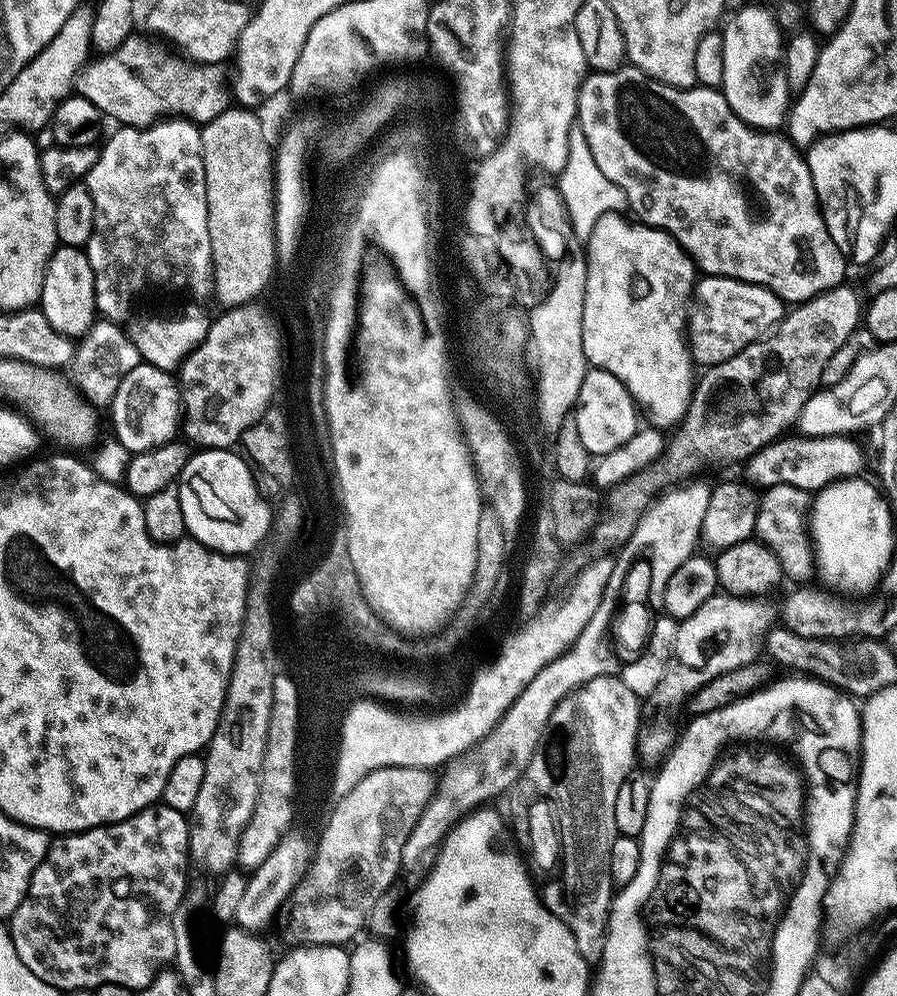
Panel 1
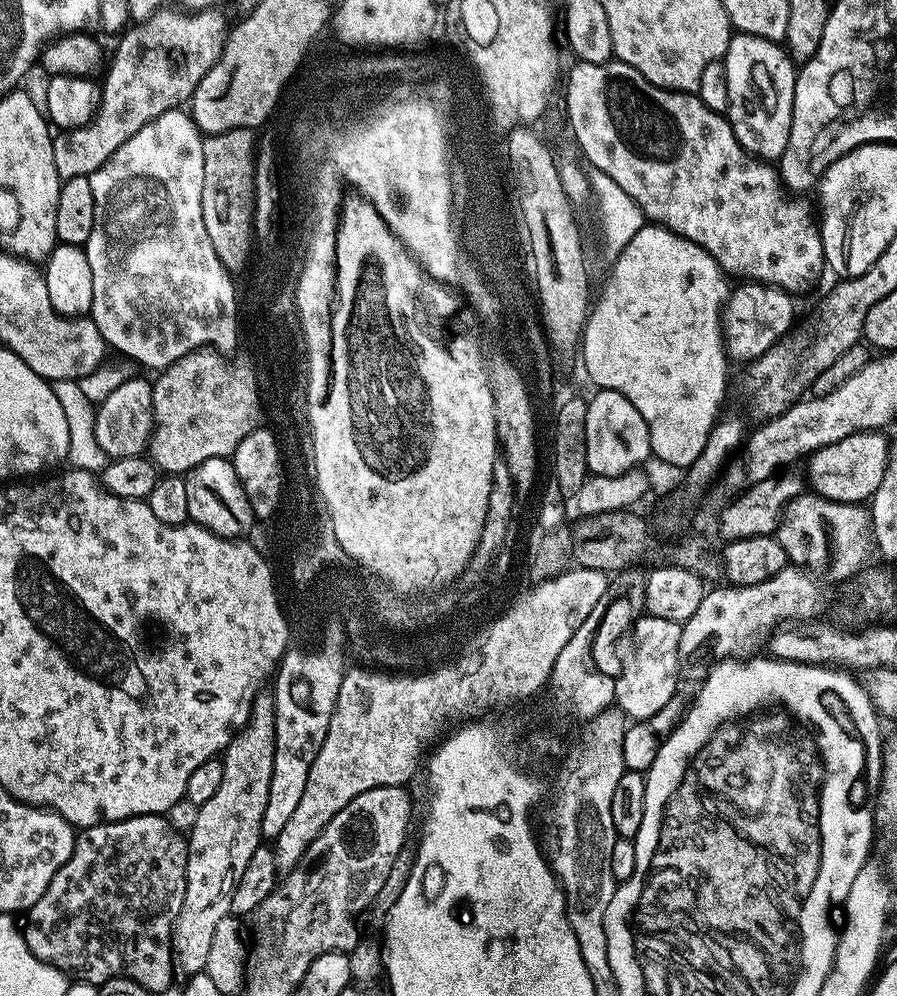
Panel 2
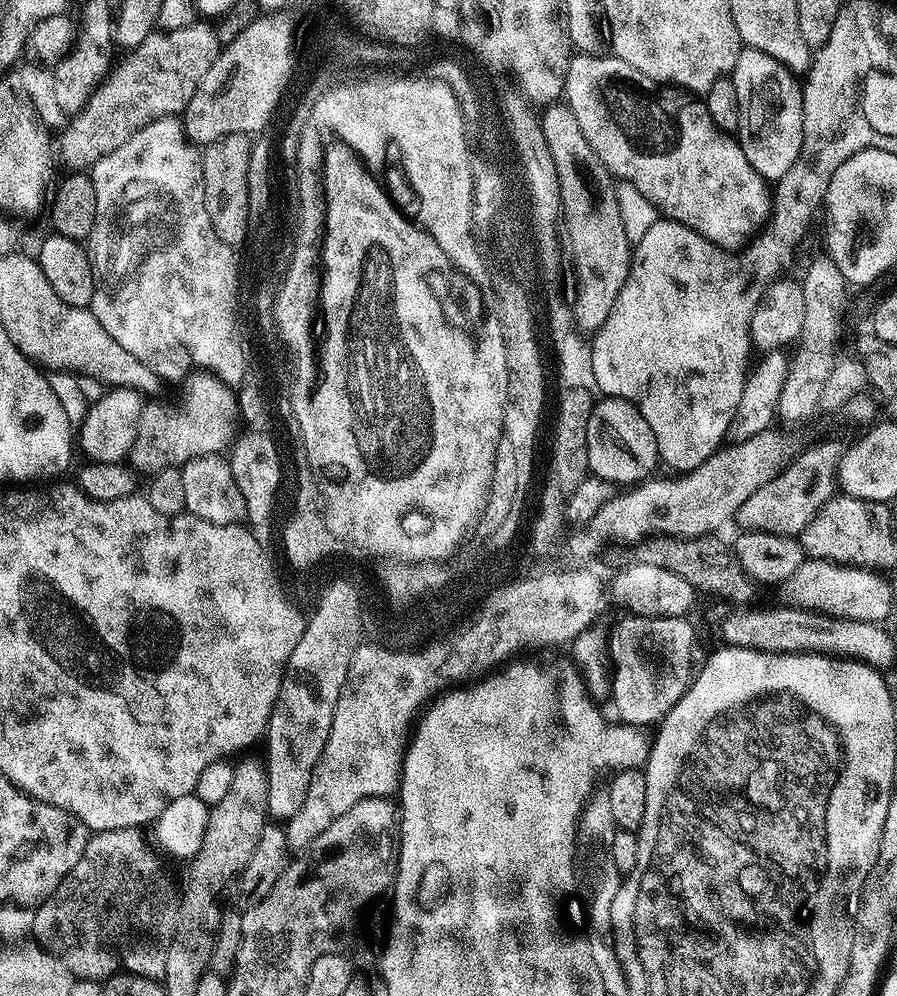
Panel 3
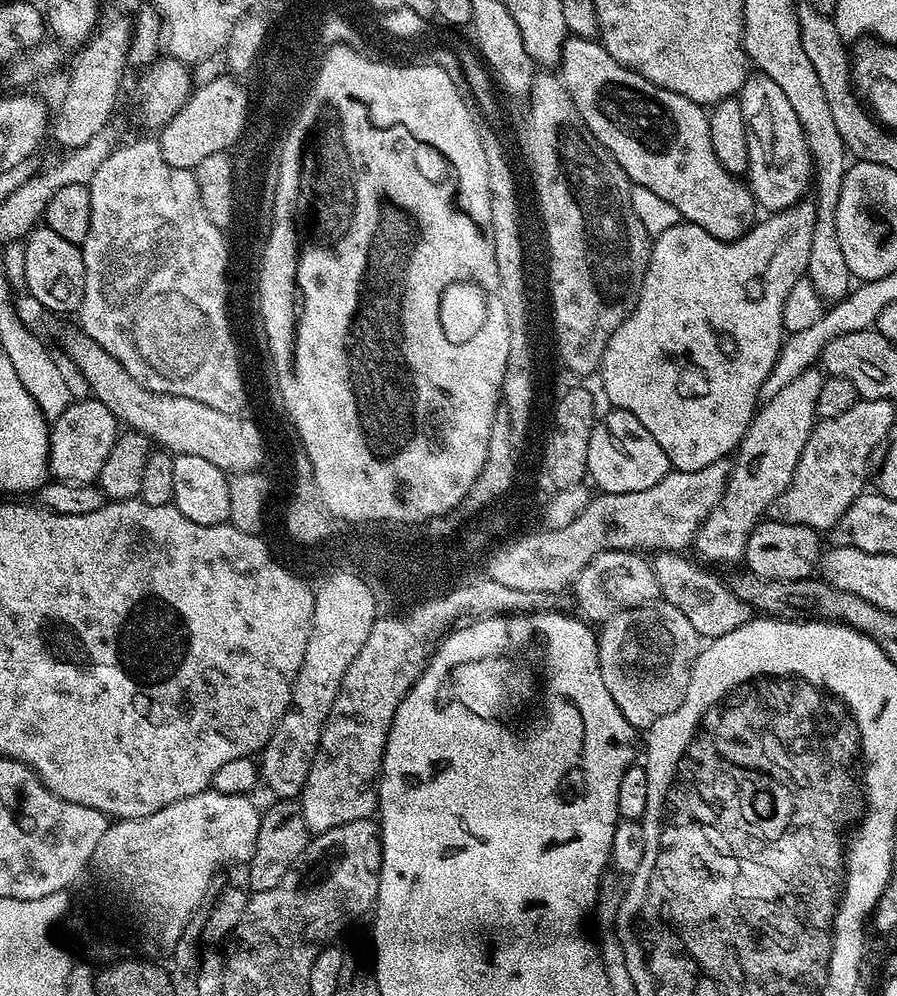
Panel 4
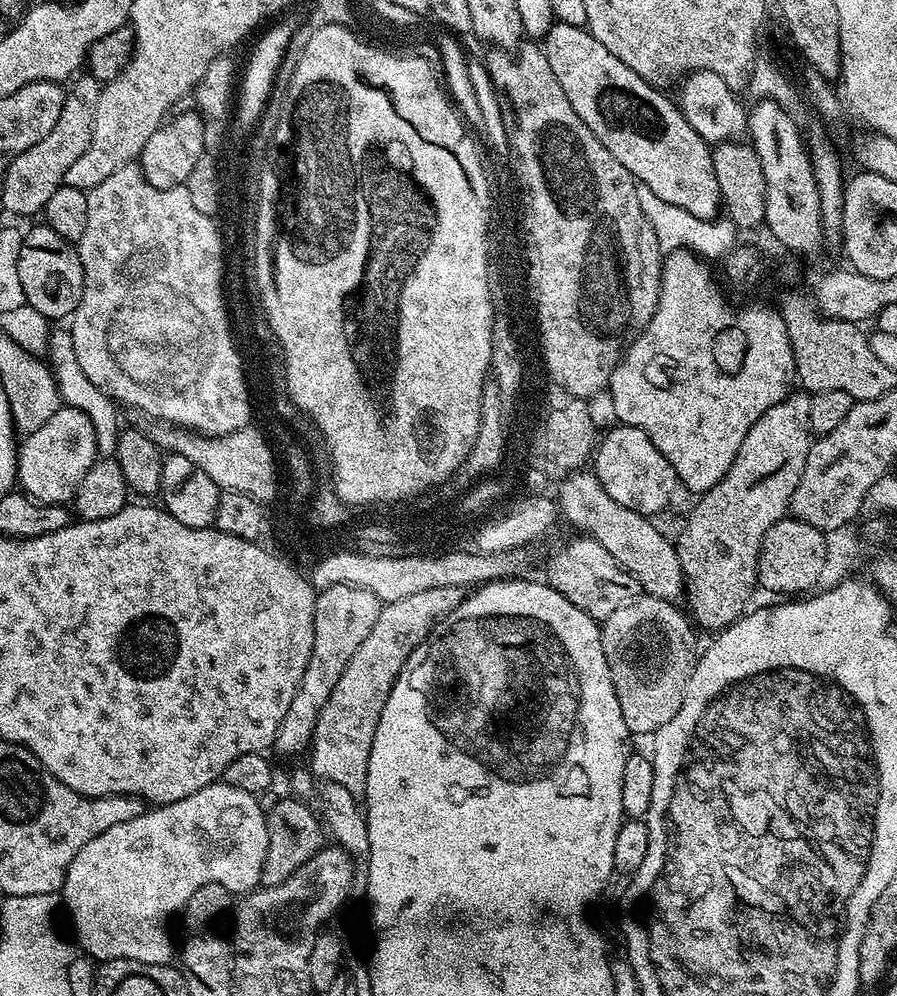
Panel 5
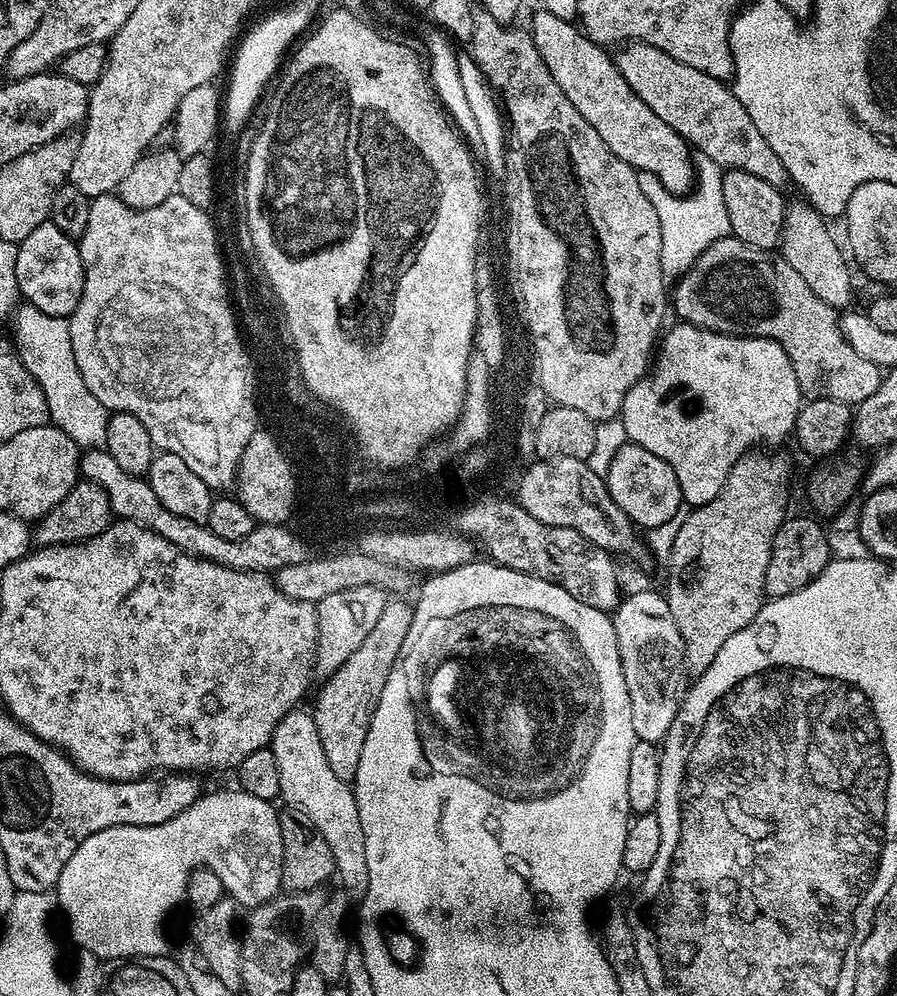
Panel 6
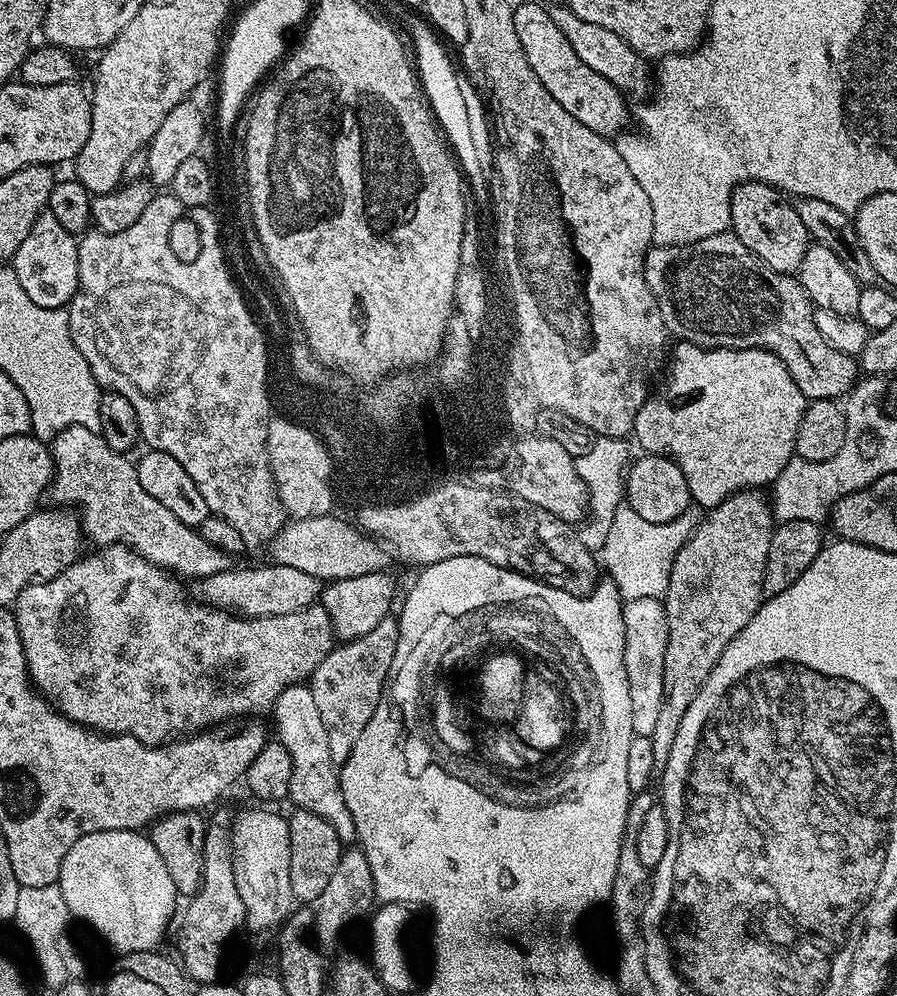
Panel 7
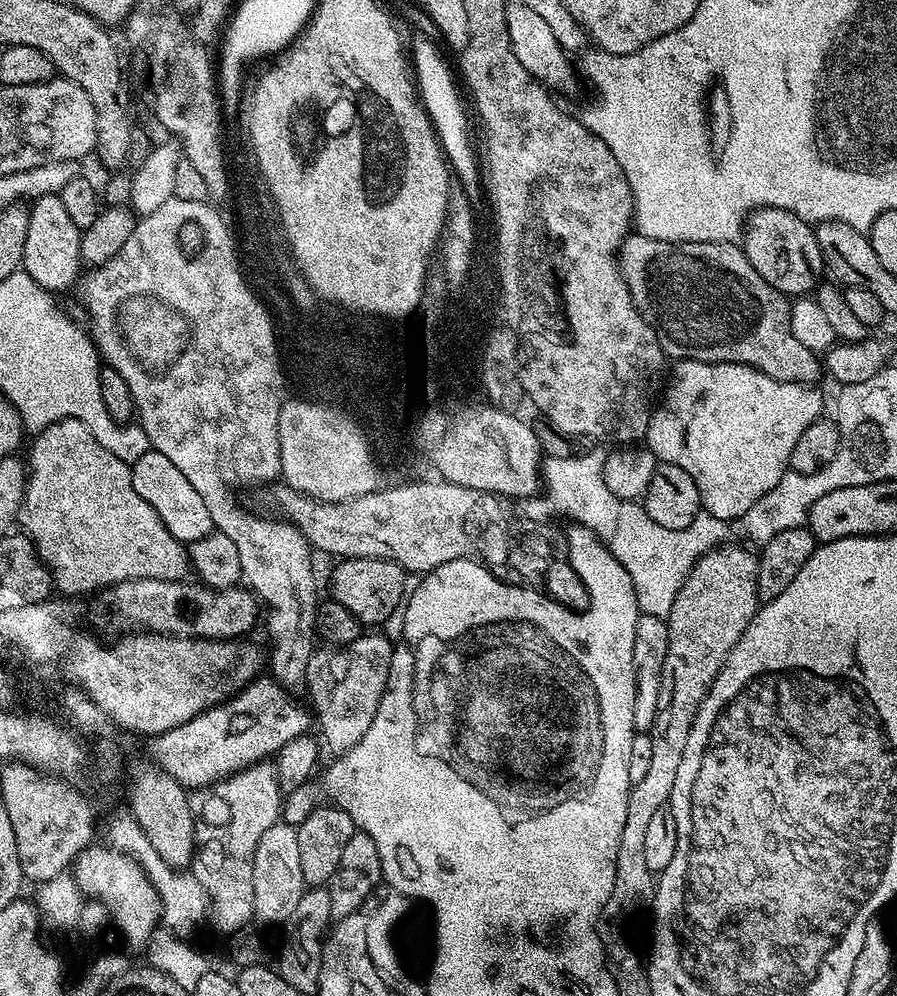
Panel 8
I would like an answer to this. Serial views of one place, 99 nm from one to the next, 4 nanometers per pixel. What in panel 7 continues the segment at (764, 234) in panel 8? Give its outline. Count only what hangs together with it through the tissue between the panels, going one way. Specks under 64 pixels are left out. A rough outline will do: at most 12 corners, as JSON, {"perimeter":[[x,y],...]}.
{"perimeter":[[745,179],[730,230],[770,270],[799,273],[810,237],[780,189]]}

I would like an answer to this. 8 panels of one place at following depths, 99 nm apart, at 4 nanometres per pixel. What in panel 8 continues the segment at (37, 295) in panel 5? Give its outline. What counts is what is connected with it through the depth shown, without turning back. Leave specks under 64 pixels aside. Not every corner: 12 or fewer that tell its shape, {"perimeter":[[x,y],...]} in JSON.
{"perimeter":[[59,195],[28,208],[23,271],[60,294],[82,269]]}

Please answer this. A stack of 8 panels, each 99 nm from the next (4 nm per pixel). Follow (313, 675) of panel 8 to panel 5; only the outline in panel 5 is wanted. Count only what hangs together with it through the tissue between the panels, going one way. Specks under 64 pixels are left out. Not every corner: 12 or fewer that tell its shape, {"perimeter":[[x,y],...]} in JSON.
{"perimeter":[[462,588],[381,607],[312,732],[317,777],[363,797],[394,682]]}

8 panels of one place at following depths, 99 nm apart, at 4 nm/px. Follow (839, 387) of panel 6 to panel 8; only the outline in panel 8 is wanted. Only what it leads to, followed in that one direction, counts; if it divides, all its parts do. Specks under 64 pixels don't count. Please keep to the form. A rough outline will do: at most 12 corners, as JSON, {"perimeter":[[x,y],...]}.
{"perimeter":[[629,234],[618,263],[669,361],[822,376],[739,243]]}

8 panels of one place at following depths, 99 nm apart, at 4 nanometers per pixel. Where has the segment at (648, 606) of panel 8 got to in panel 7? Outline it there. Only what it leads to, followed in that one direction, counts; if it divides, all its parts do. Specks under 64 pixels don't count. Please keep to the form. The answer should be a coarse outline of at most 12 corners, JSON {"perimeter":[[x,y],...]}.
{"perimeter":[[621,502],[599,563],[623,601],[659,600],[705,509],[646,522]]}

